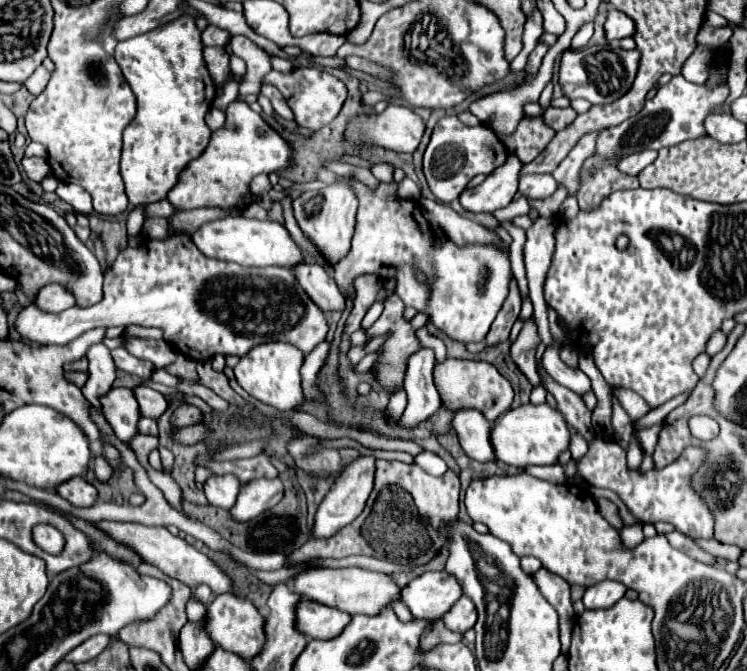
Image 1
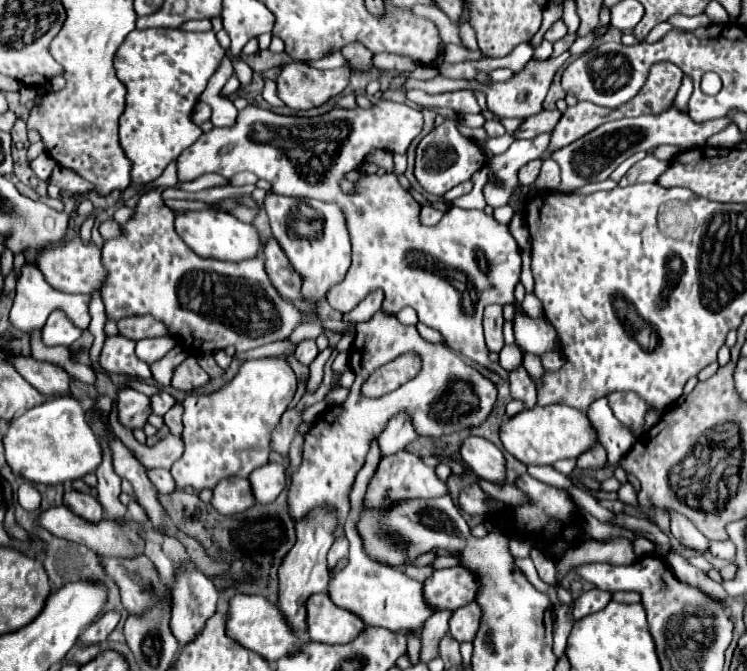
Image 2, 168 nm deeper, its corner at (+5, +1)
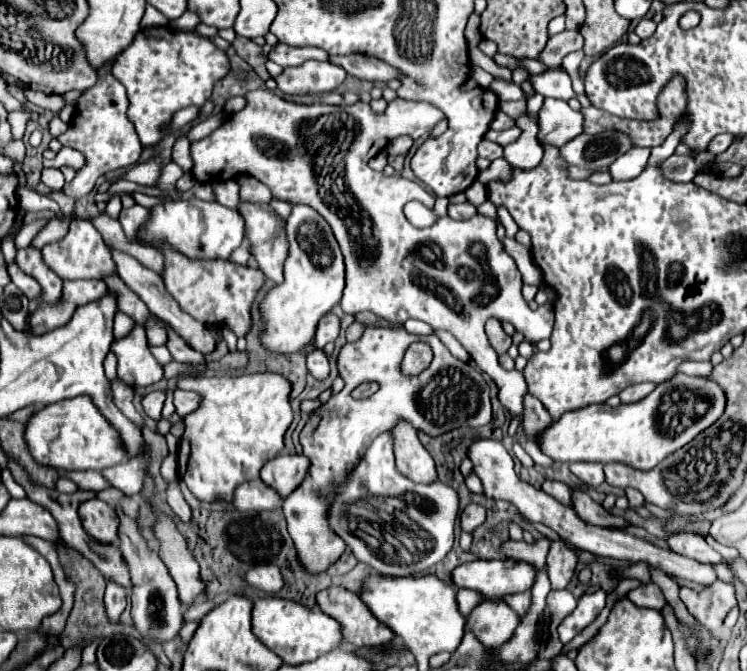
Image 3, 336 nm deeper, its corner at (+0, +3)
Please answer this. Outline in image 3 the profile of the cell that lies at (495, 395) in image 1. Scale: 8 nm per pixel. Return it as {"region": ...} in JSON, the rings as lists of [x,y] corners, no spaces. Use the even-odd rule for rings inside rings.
{"region":[[[366,327],[358,341],[346,343],[340,349],[338,371],[346,385],[326,405],[320,405],[306,421],[300,433],[300,443],[304,455],[310,459],[310,469],[304,477],[304,483],[284,499],[288,533],[294,539],[302,567],[312,575],[332,567],[346,551],[346,543],[328,525],[328,505],[322,495],[330,489],[332,481],[342,481],[346,477],[346,473],[362,459],[370,447],[370,441],[378,437],[378,433],[392,429],[398,419],[410,421],[416,431],[422,431],[430,437],[442,435],[456,427],[482,427],[492,419],[488,395],[490,389],[484,377],[476,367],[452,357],[452,353],[436,335],[418,337],[410,335],[404,327]],[[414,341],[428,343],[432,347],[434,359],[420,375],[408,377],[402,375],[400,361],[408,345]],[[362,381],[378,381],[378,395],[372,395],[364,401],[352,399],[352,389]]]}

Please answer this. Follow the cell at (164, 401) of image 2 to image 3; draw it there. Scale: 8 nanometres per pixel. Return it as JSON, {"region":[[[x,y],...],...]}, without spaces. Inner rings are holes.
{"region":[[[174,391],[174,405],[176,405],[176,413],[180,417],[186,417],[188,413],[192,413],[194,409],[200,407],[200,395],[194,391]]]}

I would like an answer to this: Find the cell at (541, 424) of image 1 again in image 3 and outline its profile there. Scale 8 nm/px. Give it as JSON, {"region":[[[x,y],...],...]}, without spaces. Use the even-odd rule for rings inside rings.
{"region":[[[676,373],[670,381],[636,403],[610,407],[606,403],[588,405],[572,413],[564,413],[554,421],[542,437],[536,439],[542,453],[554,461],[588,461],[588,463],[624,463],[638,471],[650,471],[670,453],[690,443],[704,429],[714,425],[724,413],[726,395],[720,385],[708,377],[688,377]]]}

